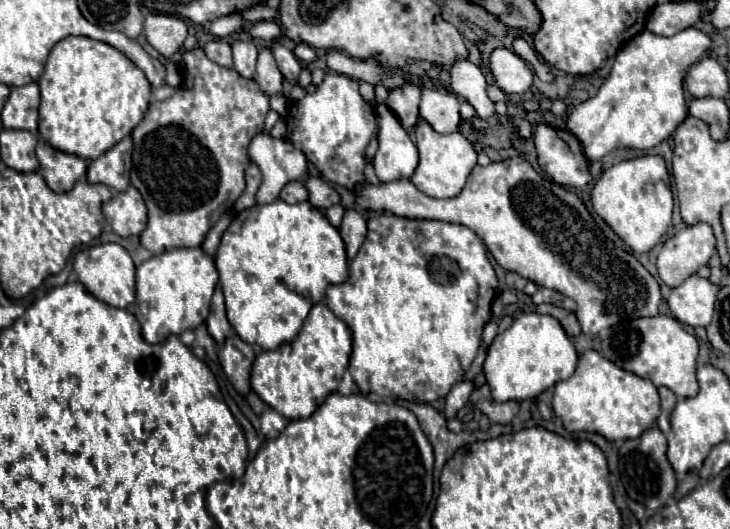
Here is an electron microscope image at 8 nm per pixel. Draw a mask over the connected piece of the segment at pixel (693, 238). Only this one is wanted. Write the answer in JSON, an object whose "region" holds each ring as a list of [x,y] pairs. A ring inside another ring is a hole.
{"region":[[[708,224],[686,226],[668,238],[656,258],[660,280],[674,288],[688,276],[696,274],[700,266],[706,266],[714,252],[714,234]]]}

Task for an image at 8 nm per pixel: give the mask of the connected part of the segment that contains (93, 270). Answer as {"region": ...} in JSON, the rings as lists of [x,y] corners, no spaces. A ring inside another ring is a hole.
{"region":[[[98,244],[80,250],[74,256],[74,272],[86,290],[98,300],[116,308],[126,308],[134,302],[134,262],[128,250],[124,250],[120,244]]]}

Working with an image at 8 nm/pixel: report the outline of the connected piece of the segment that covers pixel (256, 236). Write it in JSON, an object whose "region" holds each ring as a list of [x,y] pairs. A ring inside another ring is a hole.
{"region":[[[274,200],[272,204],[242,210],[222,234],[216,250],[216,268],[226,298],[226,314],[236,334],[248,344],[258,344],[266,350],[290,342],[300,332],[310,306],[324,298],[326,288],[348,280],[348,258],[340,232],[310,202],[286,204],[284,200]]]}

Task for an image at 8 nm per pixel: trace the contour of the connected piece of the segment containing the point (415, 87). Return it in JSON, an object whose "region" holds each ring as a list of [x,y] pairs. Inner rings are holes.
{"region":[[[408,82],[404,86],[396,86],[388,92],[386,106],[398,116],[400,124],[408,130],[408,128],[416,126],[416,122],[418,122],[420,98],[422,98],[422,86],[418,82],[416,84]]]}

